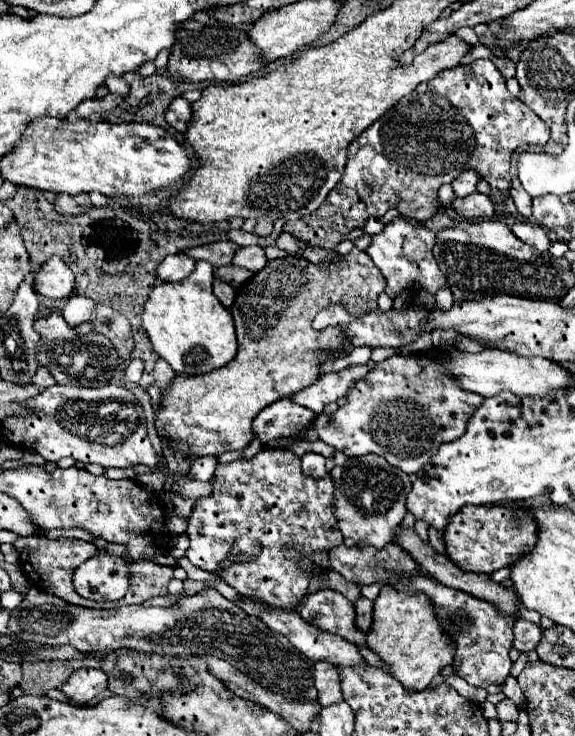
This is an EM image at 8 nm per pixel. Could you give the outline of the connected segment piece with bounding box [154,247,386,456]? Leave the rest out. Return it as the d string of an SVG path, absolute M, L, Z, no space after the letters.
M356 247L352 251L344 258L346 262L330 266L312 264L298 256L268 260L262 270L246 280L230 308L238 336L236 358L208 374L178 374L162 396L162 410L154 422L156 430L166 434L186 456L220 456L228 450L246 448L254 438L252 422L262 408L312 386L322 374L322 352L348 346L338 328L316 332L310 326L314 316L328 304L340 304L352 316L378 310L376 300L384 292L384 276L366 252Z

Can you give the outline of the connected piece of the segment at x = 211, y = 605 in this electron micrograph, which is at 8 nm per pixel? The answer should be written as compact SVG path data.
M30 588L24 602L12 610L8 628L26 642L50 646L68 644L80 652L94 652L98 656L120 648L164 656L190 656L208 652L224 658L238 670L246 672L254 682L288 700L316 700L316 686L312 680L314 660L308 660L308 656L296 652L286 636L272 632L258 616L248 616L240 606L228 602L216 590L208 590L202 596L168 592L138 606L96 610L74 606L48 592Z

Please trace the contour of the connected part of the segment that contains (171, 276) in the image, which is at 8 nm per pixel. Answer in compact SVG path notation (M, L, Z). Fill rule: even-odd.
M186 254L168 256L168 260L164 260L164 264L160 264L160 268L156 270L156 278L158 280L184 280L194 270L194 264L196 262L188 258Z

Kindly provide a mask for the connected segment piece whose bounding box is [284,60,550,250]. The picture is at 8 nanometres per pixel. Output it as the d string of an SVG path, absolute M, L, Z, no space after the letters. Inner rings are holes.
M476 60L452 70L440 72L434 80L422 82L412 94L404 96L394 108L378 118L368 130L356 138L356 150L348 150L346 170L342 180L332 188L324 204L304 220L286 222L284 230L298 240L308 242L312 248L336 248L346 240L348 232L362 228L368 218L384 216L388 210L398 210L402 216L418 220L432 218L438 212L436 192L442 184L452 182L464 170L476 170L492 190L510 188L510 158L518 146L544 146L550 138L548 126L506 88L506 78L500 74L492 60Z

